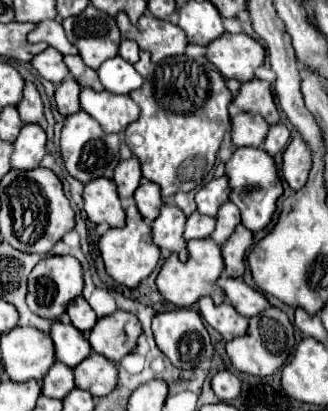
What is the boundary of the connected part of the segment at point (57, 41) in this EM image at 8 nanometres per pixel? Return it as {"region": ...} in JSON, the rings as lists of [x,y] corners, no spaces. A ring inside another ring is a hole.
{"region":[[[44,20],[42,24],[36,24],[36,28],[28,34],[28,40],[32,44],[46,42],[48,46],[56,48],[60,54],[78,54],[78,50],[68,42],[60,20]]]}

